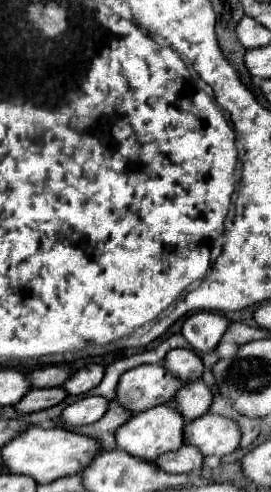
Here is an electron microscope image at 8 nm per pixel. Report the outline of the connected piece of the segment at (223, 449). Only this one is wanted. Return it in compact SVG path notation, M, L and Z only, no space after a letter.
M204 414L194 422L186 424L184 444L194 444L202 450L204 456L226 456L238 448L240 430L230 422L230 418L222 418L220 414Z

